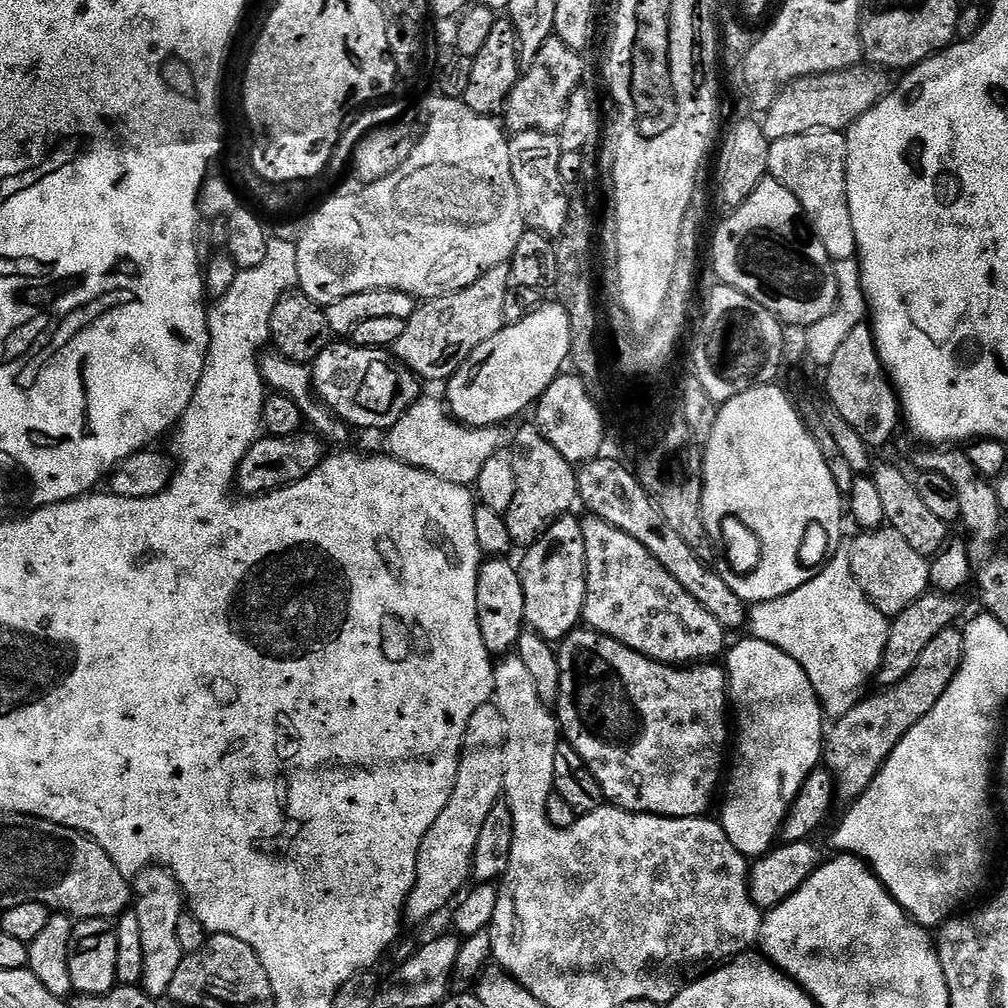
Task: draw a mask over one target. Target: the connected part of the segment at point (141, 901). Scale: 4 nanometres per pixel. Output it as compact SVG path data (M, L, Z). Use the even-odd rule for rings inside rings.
M153 866L142 870L131 881L134 893L134 911L138 927L142 933L142 958L144 959L144 978L142 987L153 998L167 997L170 982L185 958L182 946L178 946L178 918L186 910L184 893L167 868Z

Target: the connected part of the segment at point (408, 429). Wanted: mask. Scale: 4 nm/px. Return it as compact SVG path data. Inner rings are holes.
M424 394L408 407L406 414L402 414L402 418L398 418L398 422L394 422L392 428L387 429L388 448L386 448L386 452L387 455L393 456L396 460L401 460L403 464L409 464L418 470L426 470L438 478L444 478L446 482L472 486L475 485L478 474L482 474L482 466L486 466L486 462L498 449L505 447L504 431L505 429L500 426L470 428L467 424L452 419L446 411L446 404L443 399L435 400L434 397Z

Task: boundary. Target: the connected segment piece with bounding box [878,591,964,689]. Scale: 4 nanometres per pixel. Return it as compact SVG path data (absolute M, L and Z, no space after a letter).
M929 591L918 597L910 606L906 606L902 614L895 616L890 624L886 654L882 658L882 666L878 673L881 689L892 688L898 682L902 682L902 678L909 676L914 666L918 666L918 658L922 658L926 646L930 646L932 639L937 634L942 634L942 630L957 623L956 619L964 612L964 604L960 599L956 594Z

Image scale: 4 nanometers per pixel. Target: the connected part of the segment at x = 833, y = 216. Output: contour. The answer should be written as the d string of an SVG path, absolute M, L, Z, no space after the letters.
M843 131L807 132L794 138L778 138L770 143L768 176L777 180L798 202L804 211L808 227L826 246L833 262L851 260L856 256L854 218L850 218L850 202L846 190L846 154L848 138Z

